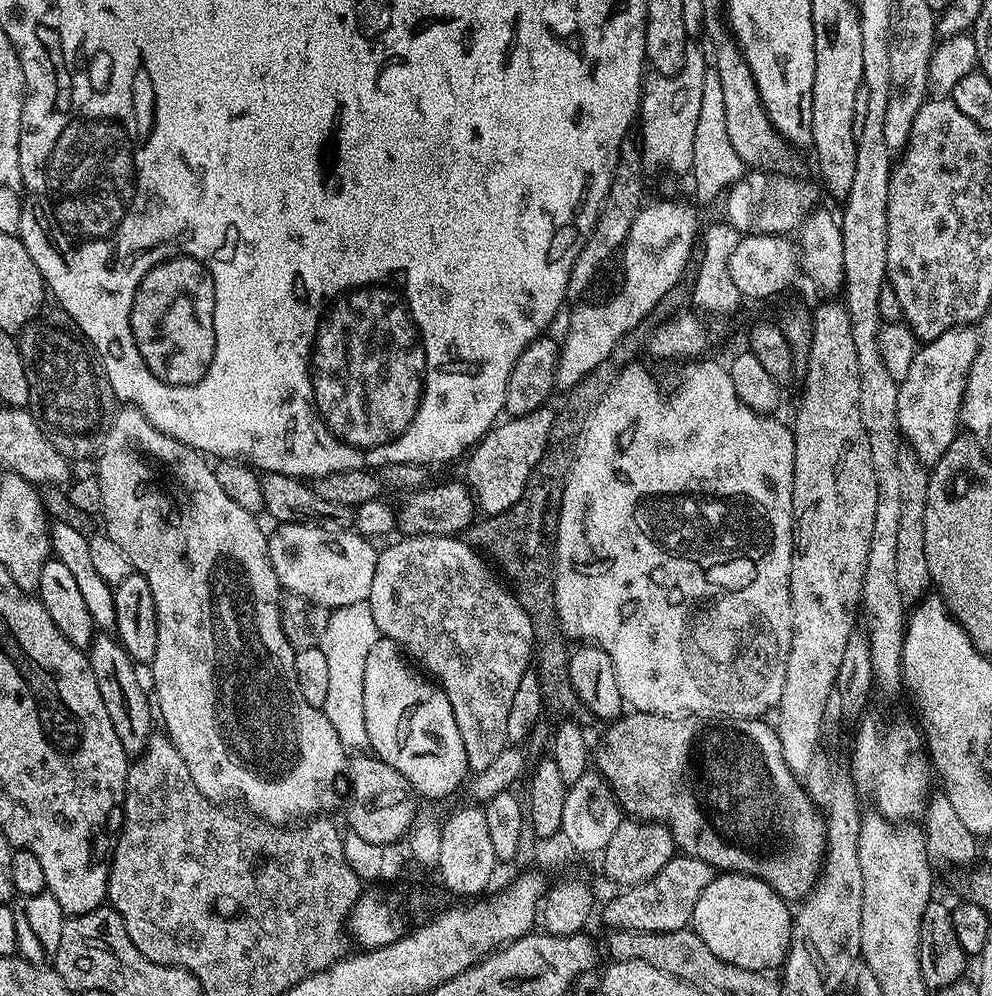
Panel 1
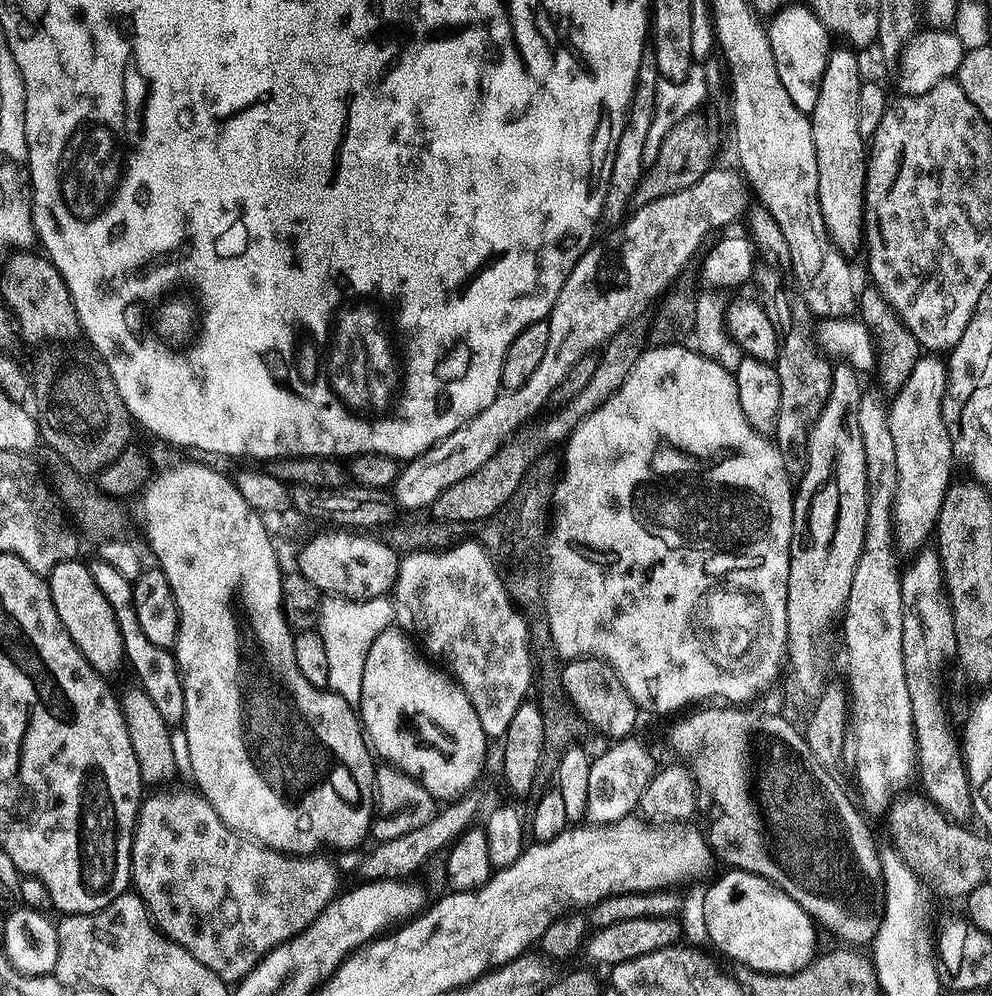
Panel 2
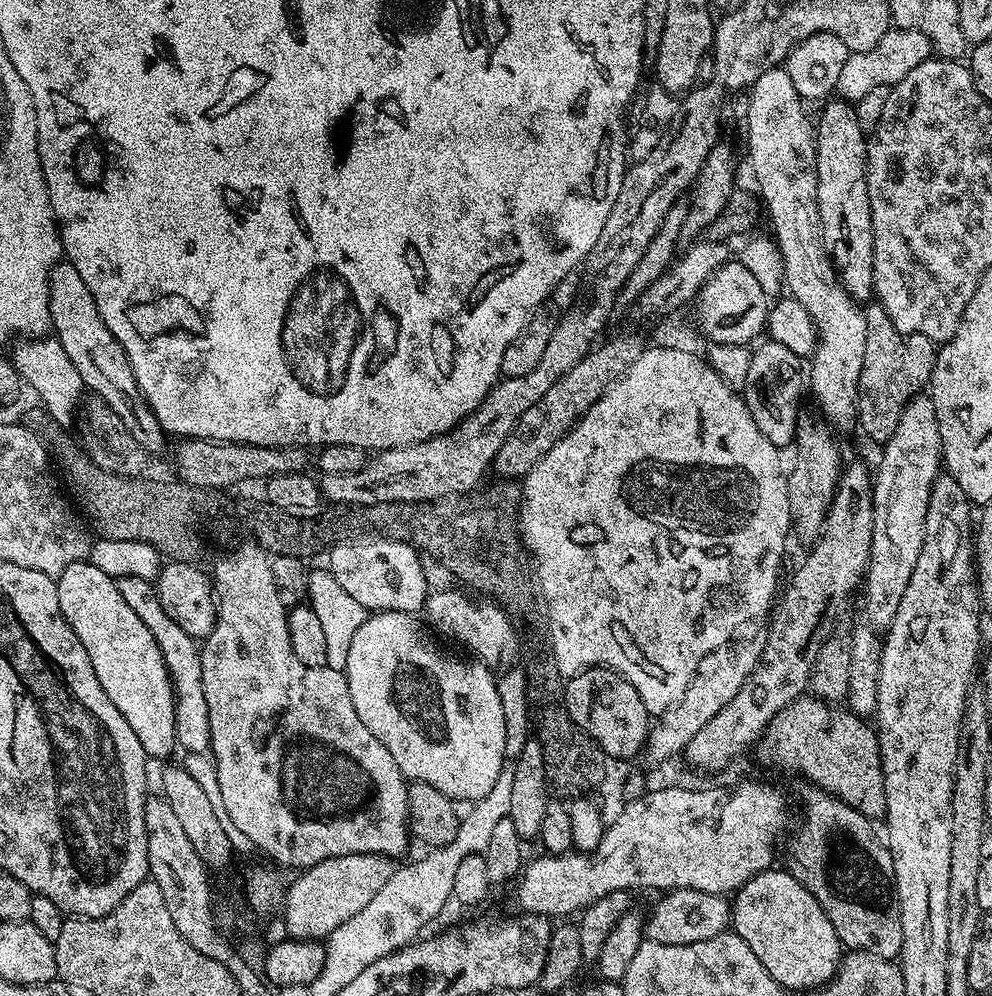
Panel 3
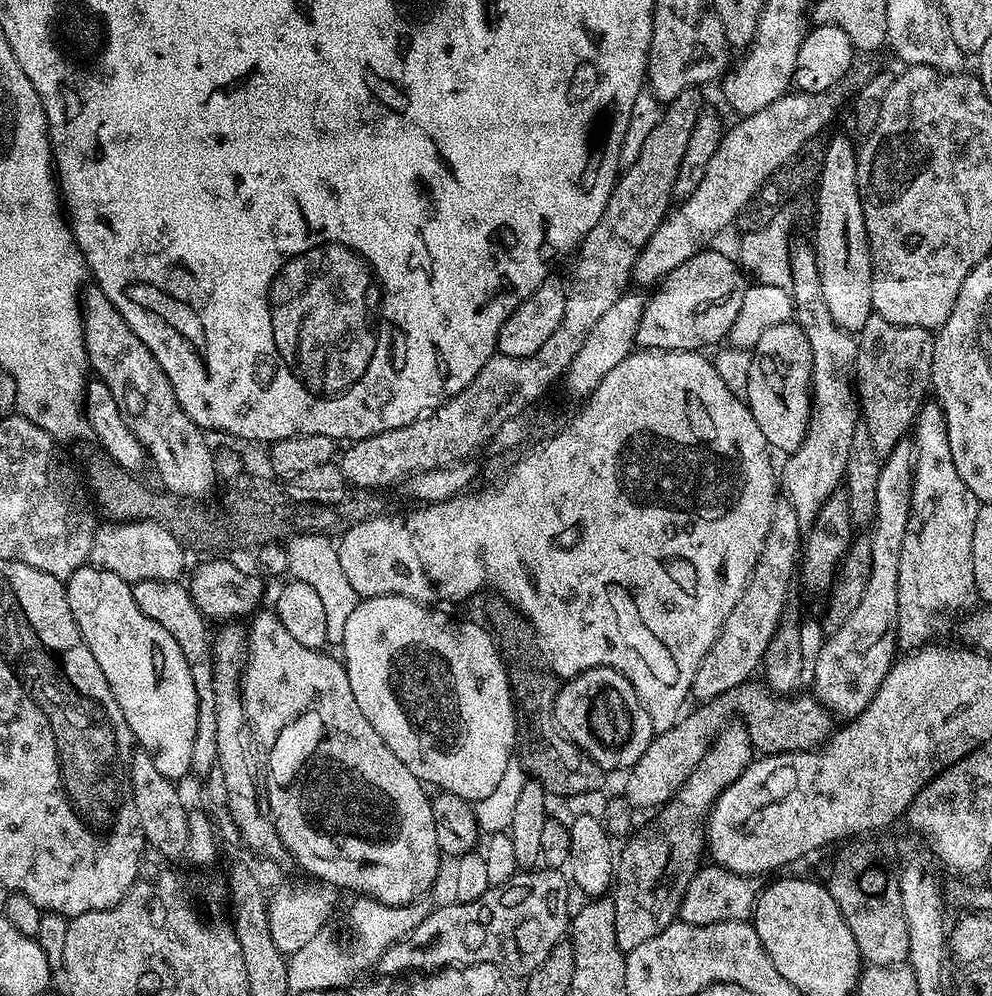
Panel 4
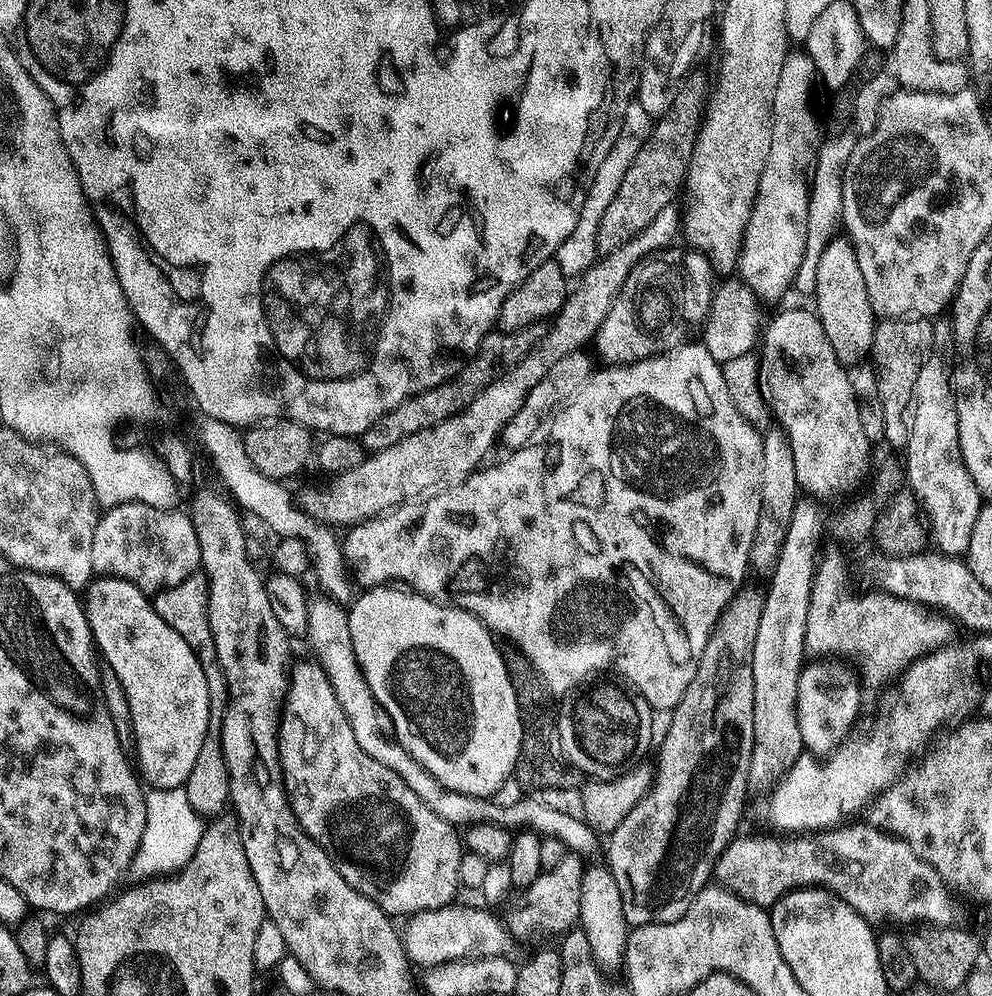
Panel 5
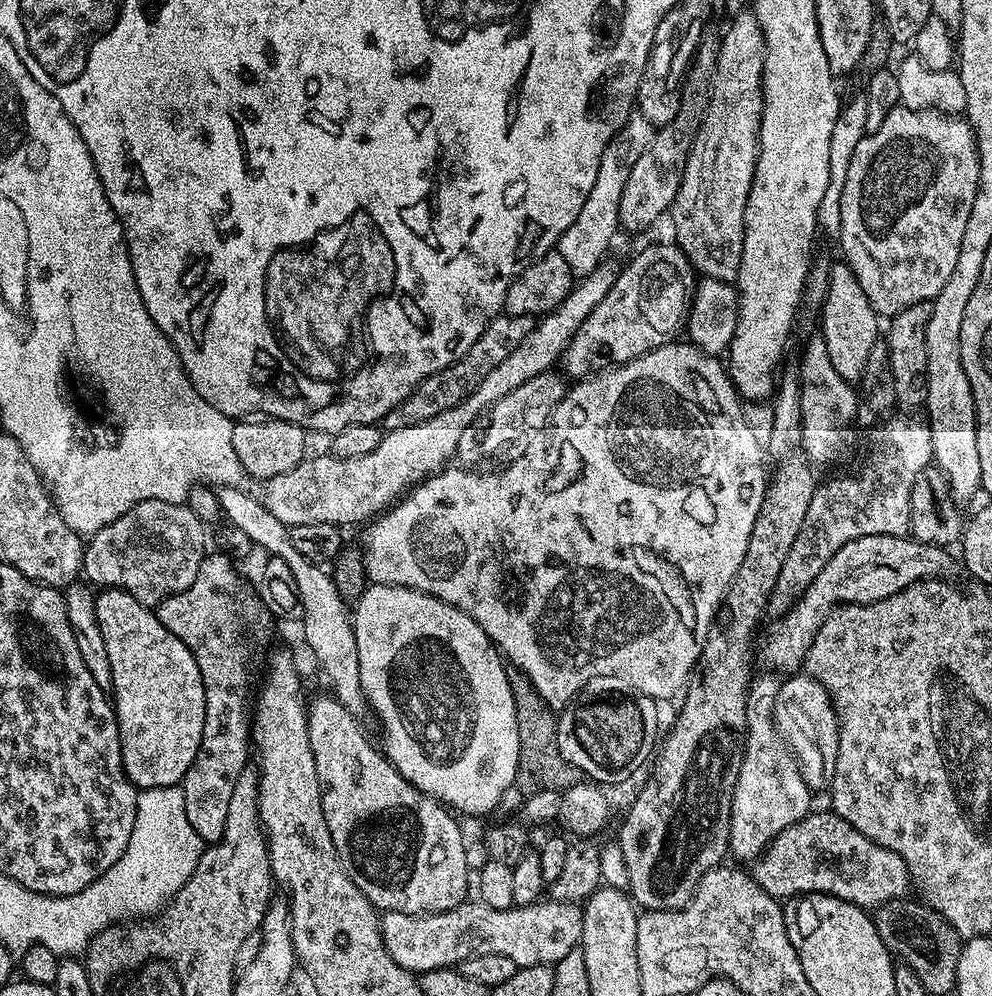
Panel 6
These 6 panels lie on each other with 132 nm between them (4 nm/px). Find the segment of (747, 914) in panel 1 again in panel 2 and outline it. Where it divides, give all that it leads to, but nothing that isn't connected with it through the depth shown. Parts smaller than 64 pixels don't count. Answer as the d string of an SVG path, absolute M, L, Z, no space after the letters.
M733 868L724 870L724 873L709 886L704 892L704 928L708 931L708 940L721 952L724 956L730 956L737 960L740 966L744 968L752 968L756 972L777 972L778 974L790 974L797 972L806 967L808 963L817 955L818 947L816 948L816 932L818 933L817 925L808 917L806 910L802 910L802 906L798 906L798 902L794 902L794 898L790 898L790 894L786 894L778 886L774 886L766 878L762 878L758 874L750 874L743 872L741 868Z

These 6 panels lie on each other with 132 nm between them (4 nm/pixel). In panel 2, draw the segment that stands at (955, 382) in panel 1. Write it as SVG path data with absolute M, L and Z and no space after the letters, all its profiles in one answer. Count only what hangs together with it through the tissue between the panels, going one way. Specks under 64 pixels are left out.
M924 354L914 370L910 370L910 378L906 378L902 390L895 392L888 404L890 434L894 438L894 450L898 454L898 486L892 506L892 539L901 553L916 552L927 540L929 543L936 531L936 519L942 510L942 502L954 480L952 443L946 430L946 422L942 418L942 402L947 385L948 370L945 361L939 355Z

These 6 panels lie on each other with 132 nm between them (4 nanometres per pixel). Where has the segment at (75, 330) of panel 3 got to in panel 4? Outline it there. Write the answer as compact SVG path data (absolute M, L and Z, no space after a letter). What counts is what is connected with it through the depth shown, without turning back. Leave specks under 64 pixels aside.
M94 282L83 289L80 314L84 318L84 345L88 367L95 379L109 387L118 404L120 416L133 432L134 438L147 452L151 467L156 467L165 489L185 500L203 501L218 484L216 456L208 445L205 429L188 417L170 386L170 378L158 366L154 354L130 330L126 318L114 310L114 302L102 294Z

